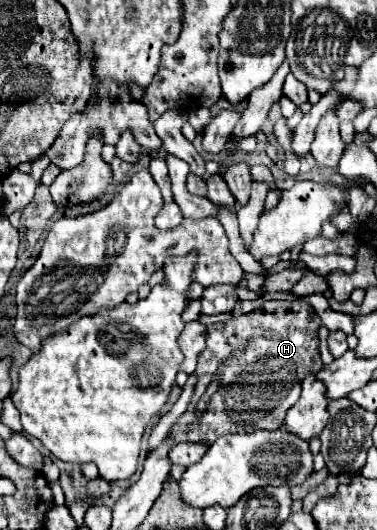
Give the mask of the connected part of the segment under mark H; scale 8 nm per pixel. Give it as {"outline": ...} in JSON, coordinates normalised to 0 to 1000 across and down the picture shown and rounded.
{"outline":[[[798,564],[703,568],[671,591],[549,613],[549,651],[523,677],[523,723],[496,779],[523,775],[523,757],[560,719],[576,719],[581,734],[528,791],[480,787],[448,809],[443,825],[464,836],[533,836],[560,843],[576,825],[602,817],[745,809],[756,779],[793,757],[798,719],[857,692],[841,636],[846,613],[851,602],[841,591]]]}

